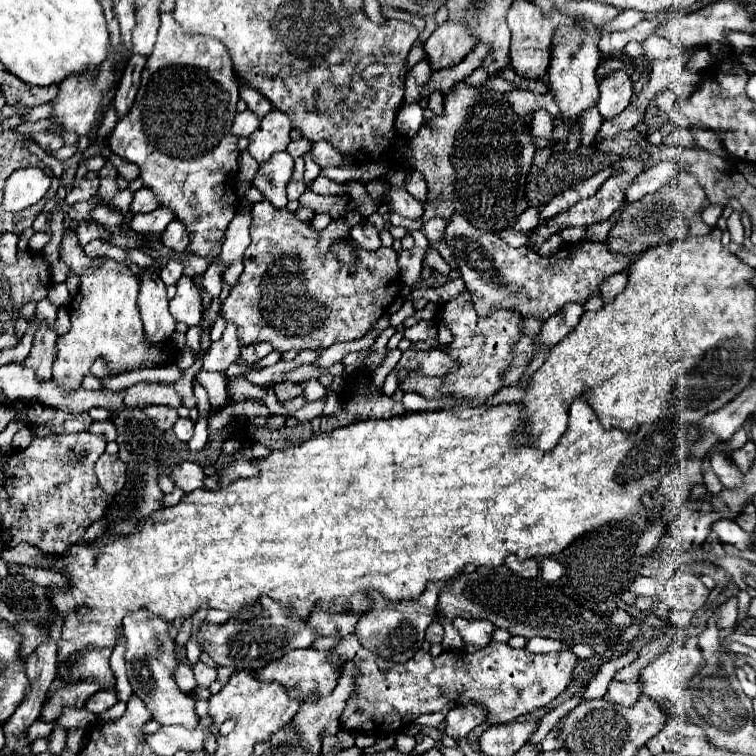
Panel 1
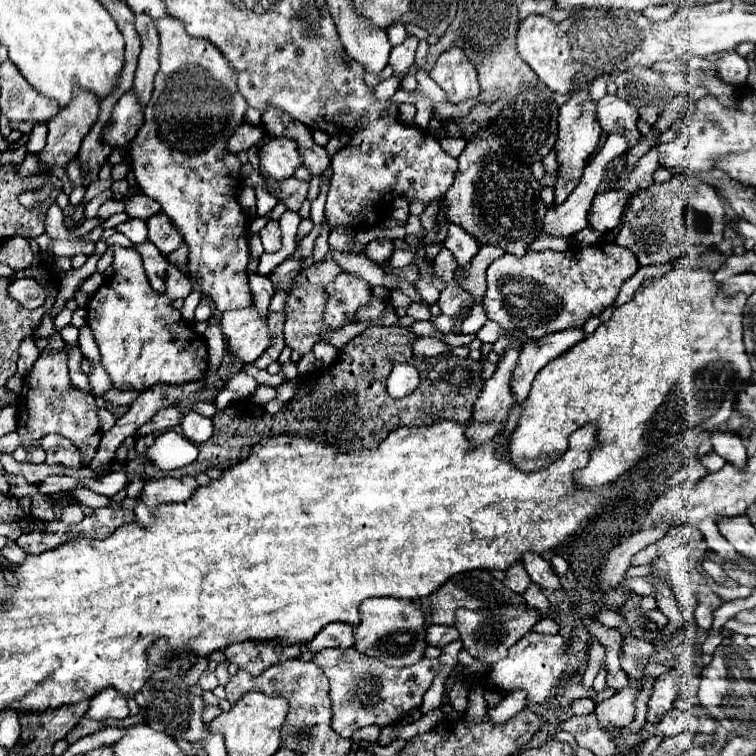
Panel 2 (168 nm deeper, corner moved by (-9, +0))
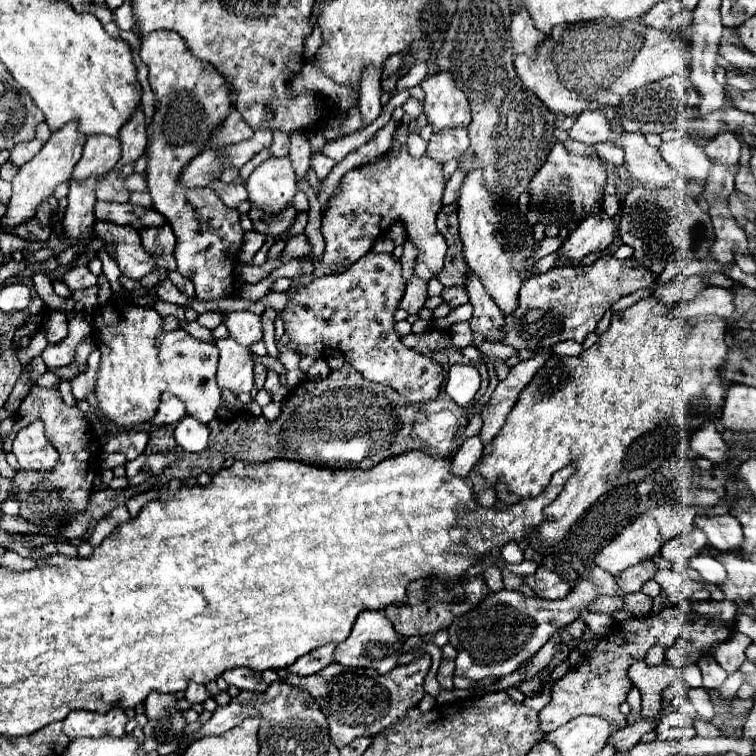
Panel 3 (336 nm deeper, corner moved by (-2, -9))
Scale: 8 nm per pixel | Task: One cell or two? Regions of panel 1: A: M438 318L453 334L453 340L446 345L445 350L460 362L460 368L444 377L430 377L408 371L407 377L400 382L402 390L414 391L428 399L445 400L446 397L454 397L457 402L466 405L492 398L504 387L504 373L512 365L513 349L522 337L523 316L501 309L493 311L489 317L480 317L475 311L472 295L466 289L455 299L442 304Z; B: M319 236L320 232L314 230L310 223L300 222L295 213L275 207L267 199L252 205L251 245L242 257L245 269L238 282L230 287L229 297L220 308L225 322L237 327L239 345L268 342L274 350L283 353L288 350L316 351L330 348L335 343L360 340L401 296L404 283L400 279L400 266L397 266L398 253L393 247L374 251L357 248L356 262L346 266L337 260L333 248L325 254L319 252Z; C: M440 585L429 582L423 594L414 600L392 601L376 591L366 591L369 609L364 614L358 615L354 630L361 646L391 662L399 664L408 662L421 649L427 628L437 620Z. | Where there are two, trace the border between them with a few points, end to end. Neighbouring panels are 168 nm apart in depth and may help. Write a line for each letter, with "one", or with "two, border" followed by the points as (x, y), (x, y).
A: one
B: one
C: one

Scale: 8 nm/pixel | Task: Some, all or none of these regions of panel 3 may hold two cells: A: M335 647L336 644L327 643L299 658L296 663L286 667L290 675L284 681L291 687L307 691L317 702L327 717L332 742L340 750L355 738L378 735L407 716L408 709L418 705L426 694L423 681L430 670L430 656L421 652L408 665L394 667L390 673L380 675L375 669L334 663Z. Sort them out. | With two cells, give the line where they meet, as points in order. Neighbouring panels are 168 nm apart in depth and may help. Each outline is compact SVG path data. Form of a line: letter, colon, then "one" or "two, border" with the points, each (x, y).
A: two, border (332, 662), (317, 672), (308, 675), (290, 674)

